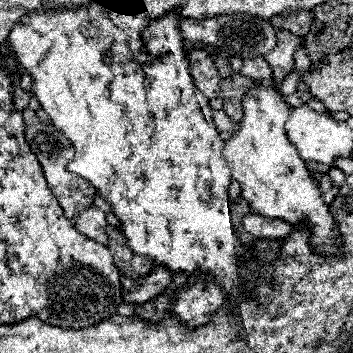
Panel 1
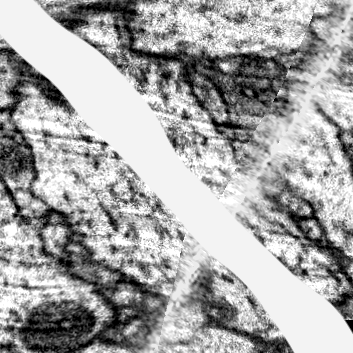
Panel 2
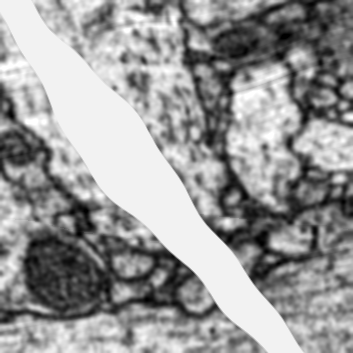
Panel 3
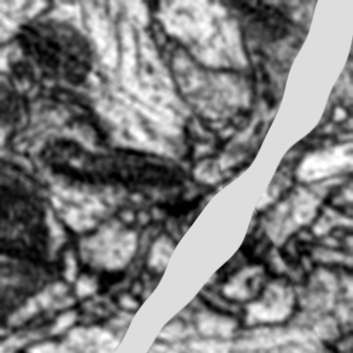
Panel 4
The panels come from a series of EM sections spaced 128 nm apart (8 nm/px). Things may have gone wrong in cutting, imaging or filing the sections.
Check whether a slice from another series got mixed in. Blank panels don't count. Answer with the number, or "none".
none

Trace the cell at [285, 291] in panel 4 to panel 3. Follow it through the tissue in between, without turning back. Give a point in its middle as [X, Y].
[288, 239]

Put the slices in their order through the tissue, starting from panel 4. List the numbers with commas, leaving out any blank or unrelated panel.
4, 3, 1, 2

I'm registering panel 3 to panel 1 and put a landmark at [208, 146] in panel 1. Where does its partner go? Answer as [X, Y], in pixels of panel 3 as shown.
[202, 116]

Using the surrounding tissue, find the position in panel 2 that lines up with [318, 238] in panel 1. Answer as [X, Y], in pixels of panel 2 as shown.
[346, 220]

